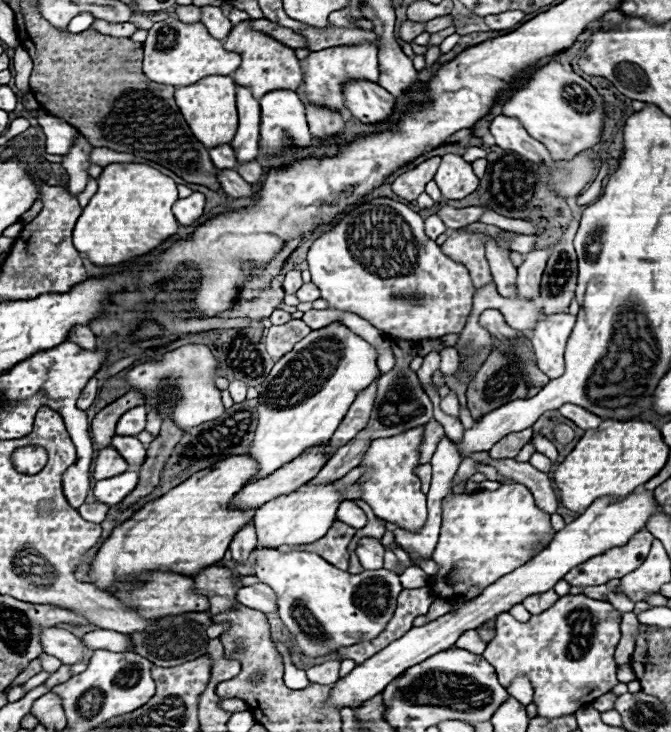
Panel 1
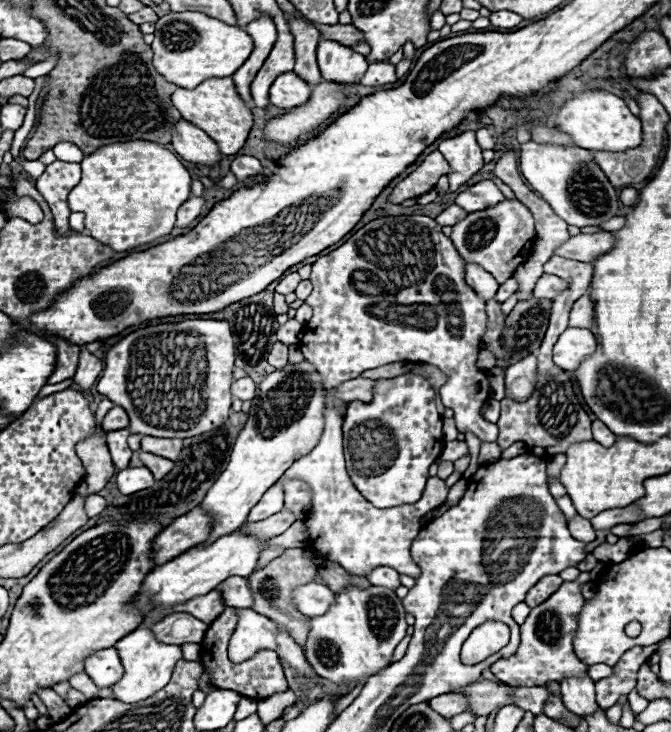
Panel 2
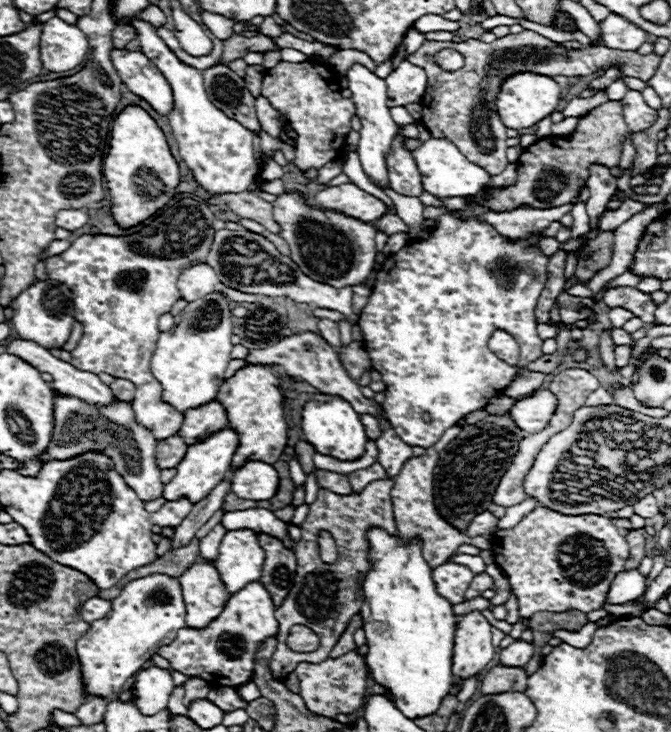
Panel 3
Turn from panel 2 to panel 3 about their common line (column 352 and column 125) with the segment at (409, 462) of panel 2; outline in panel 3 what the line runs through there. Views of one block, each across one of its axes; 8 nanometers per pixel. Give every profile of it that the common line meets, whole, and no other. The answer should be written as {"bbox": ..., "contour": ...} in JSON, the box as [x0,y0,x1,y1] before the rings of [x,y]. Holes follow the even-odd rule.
{"bbox":[44,390,162,502],"contour":[[[54,390],[54,434],[44,452],[44,462],[48,460],[68,460],[82,452],[102,452],[114,462],[114,470],[124,478],[124,482],[136,492],[142,502],[150,502],[162,496],[160,468],[156,464],[156,438],[154,434],[140,426],[134,418],[130,402],[114,400],[108,406],[94,406],[74,396],[64,396]]]}

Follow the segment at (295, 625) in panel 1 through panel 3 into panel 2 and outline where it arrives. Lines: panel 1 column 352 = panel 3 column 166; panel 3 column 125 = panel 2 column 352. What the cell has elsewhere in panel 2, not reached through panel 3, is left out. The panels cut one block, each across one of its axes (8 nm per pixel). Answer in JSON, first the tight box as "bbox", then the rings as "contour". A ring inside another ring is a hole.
{"bbox":[304,586,406,682],"contour":[[[352,586],[346,592],[336,594],[332,610],[312,618],[304,654],[316,674],[330,682],[366,682],[392,664],[394,648],[406,636],[406,628],[402,600],[392,590],[380,586],[358,590]]]}

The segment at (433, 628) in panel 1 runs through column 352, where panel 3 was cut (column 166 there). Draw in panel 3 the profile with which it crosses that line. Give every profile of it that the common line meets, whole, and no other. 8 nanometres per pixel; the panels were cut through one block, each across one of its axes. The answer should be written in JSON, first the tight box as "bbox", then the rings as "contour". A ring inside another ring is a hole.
{"bbox":[134,666,176,714],"contour":[[[150,666],[136,674],[134,682],[134,702],[142,714],[156,714],[168,706],[168,698],[176,688],[172,674],[164,668]]]}

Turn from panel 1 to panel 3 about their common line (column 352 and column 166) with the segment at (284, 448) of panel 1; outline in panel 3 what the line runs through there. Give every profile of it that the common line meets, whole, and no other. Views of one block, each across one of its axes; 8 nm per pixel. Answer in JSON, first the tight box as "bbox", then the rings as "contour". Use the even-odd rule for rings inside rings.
{"bbox":[150,292,232,412],"contour":[[[212,292],[206,298],[190,302],[184,312],[174,316],[174,328],[158,336],[150,370],[164,390],[162,398],[166,398],[166,402],[170,402],[178,412],[216,398],[216,392],[224,382],[226,366],[232,360],[232,328],[230,300],[220,292]]]}

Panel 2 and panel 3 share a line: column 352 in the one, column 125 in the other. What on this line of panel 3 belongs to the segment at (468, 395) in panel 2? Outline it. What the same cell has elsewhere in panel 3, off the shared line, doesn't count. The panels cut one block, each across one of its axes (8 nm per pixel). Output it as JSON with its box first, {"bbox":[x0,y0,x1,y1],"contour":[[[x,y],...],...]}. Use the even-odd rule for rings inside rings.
{"bbox":[46,198,214,440],"contour":[[[192,198],[180,200],[166,210],[162,224],[148,220],[138,232],[126,236],[80,236],[68,250],[46,262],[48,278],[66,284],[72,292],[74,318],[82,324],[84,334],[70,352],[72,366],[86,372],[106,372],[116,378],[134,382],[136,396],[132,400],[134,414],[158,440],[168,438],[182,426],[182,414],[162,400],[162,386],[150,372],[150,358],[158,340],[158,318],[180,300],[176,288],[184,268],[206,262],[212,246],[214,214],[206,204]]]}

